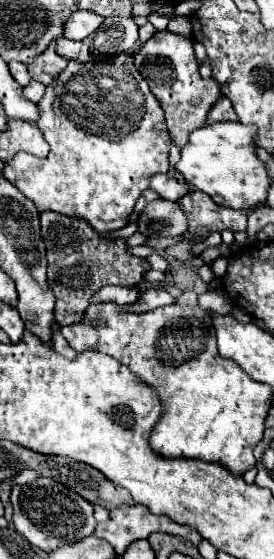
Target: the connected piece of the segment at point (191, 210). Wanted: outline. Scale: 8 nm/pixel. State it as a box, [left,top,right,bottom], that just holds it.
[179,191,253,237]

